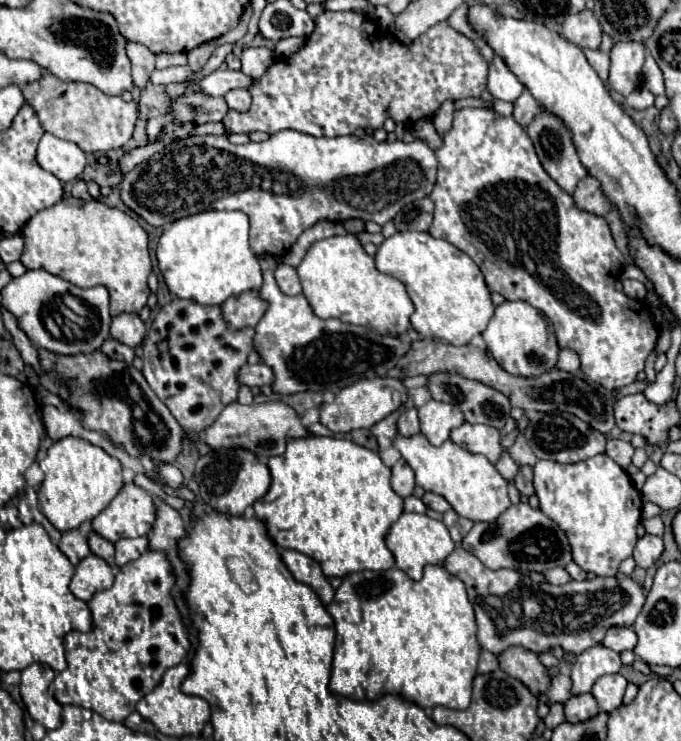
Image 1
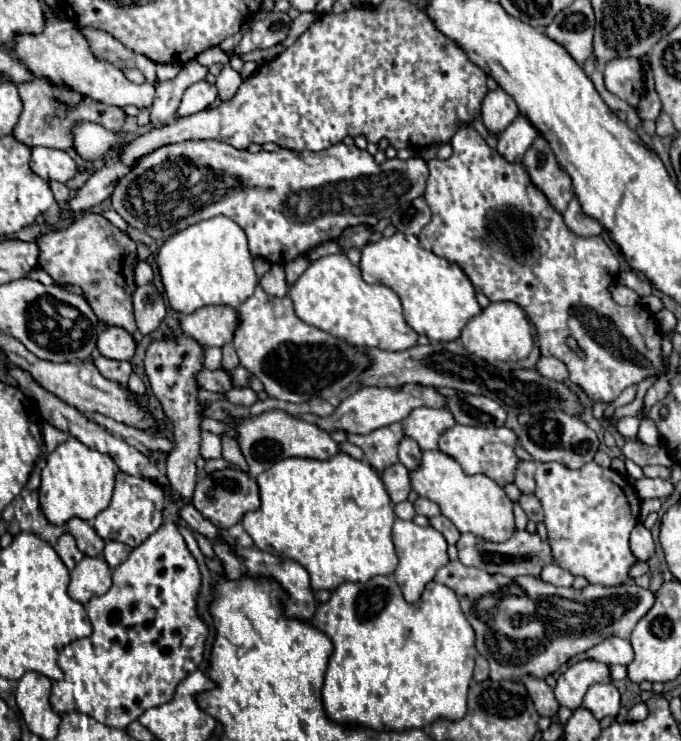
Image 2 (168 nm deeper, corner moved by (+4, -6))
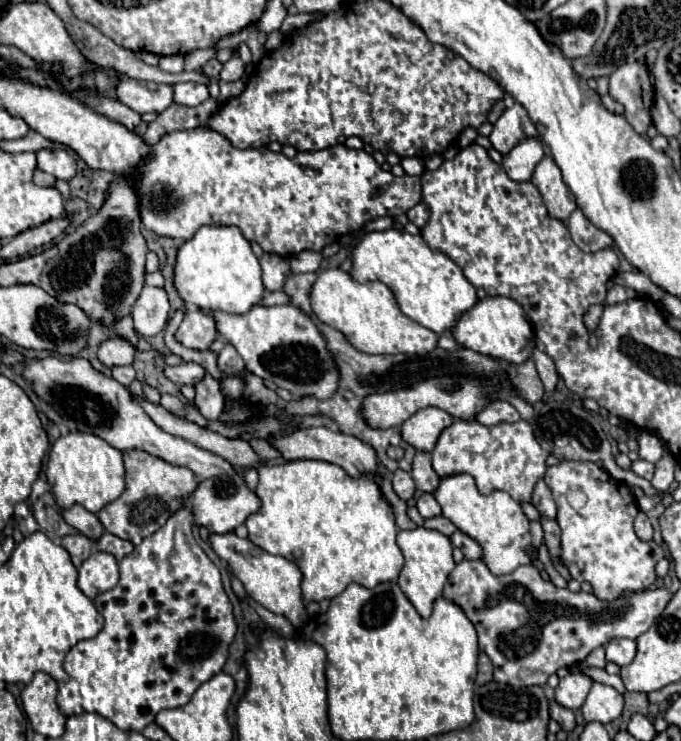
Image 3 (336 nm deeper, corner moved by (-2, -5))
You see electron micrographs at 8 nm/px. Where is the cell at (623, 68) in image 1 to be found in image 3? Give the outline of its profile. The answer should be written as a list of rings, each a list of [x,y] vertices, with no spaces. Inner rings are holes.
[[[624,63],[610,75],[610,95],[626,109],[624,117],[640,135],[652,125],[650,107],[654,101],[654,89],[650,85],[650,73],[644,63]]]

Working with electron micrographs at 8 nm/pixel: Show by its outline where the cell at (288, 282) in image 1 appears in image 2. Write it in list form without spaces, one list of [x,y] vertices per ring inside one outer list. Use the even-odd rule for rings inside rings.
[[[270,264],[270,270],[260,278],[260,286],[270,296],[286,296],[286,278],[284,278],[284,266],[282,264]]]

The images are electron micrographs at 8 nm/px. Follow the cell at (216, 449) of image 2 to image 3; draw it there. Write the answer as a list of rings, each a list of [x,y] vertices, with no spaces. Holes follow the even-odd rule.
[[[132,395],[132,399],[136,403],[140,403],[140,407],[144,409],[144,413],[166,433],[174,435],[174,437],[182,437],[190,443],[194,443],[200,449],[206,449],[222,459],[226,459],[232,465],[238,467],[258,467],[260,457],[252,451],[252,447],[248,445],[248,441],[244,439],[228,439],[220,433],[214,433],[210,429],[204,429],[196,423],[190,423],[182,417],[176,417],[174,413],[170,413],[168,409],[164,409],[162,405],[154,405],[138,395]]]

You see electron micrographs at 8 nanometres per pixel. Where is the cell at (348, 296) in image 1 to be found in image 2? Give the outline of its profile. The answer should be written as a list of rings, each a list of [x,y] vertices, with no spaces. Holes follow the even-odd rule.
[[[344,254],[322,256],[310,262],[306,272],[296,280],[288,296],[294,302],[296,314],[310,326],[316,326],[352,346],[368,346],[400,352],[418,342],[418,334],[406,324],[398,294],[382,284],[366,284],[360,268],[350,264]]]

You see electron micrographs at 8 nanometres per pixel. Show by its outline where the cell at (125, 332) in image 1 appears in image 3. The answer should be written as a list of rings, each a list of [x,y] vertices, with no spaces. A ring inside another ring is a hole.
[[[114,337],[108,339],[100,345],[98,351],[98,359],[106,365],[106,367],[114,367],[114,365],[130,365],[134,361],[134,353],[136,349],[132,347],[130,341],[122,339],[122,337]]]

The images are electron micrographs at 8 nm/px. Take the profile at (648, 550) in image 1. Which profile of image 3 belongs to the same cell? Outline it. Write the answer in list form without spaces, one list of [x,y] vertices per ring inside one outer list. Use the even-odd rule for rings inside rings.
[[[642,511],[638,513],[638,517],[634,519],[634,531],[636,531],[638,539],[642,539],[642,541],[652,541],[652,525],[650,525],[646,513],[642,513]]]

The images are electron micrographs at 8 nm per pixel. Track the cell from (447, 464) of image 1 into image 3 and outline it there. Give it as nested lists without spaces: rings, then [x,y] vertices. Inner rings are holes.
[[[456,473],[442,477],[438,487],[434,489],[434,499],[438,499],[442,507],[442,515],[448,517],[462,533],[470,535],[480,543],[484,551],[484,563],[494,575],[506,575],[520,565],[532,563],[526,547],[530,547],[530,527],[528,517],[522,513],[518,501],[514,501],[506,491],[492,491],[490,495],[478,493],[474,479],[466,473]]]

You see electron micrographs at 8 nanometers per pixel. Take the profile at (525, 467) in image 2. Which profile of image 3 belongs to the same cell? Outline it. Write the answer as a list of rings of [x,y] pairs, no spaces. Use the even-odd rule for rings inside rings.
[[[540,479],[532,491],[532,499],[530,503],[540,511],[540,515],[546,515],[546,517],[556,517],[556,503],[552,499],[552,493],[550,489],[546,487],[544,479]]]

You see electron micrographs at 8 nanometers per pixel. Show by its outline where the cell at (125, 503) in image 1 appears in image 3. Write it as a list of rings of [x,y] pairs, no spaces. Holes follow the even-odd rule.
[[[138,449],[124,451],[124,467],[126,467],[126,489],[116,501],[108,503],[98,513],[98,519],[108,533],[138,545],[142,539],[146,539],[166,523],[166,519],[178,509],[180,505],[178,501],[184,501],[186,497],[192,495],[192,491],[196,489],[196,477],[186,467],[170,465]]]

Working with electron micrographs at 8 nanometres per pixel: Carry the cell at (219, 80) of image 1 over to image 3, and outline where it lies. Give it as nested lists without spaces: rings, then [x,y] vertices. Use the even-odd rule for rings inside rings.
[[[178,83],[174,85],[174,101],[194,107],[200,105],[202,101],[206,101],[208,95],[208,87],[204,83]]]

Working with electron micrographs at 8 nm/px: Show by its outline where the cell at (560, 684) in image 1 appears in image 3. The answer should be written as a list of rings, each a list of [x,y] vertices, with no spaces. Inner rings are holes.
[[[594,683],[580,711],[584,715],[584,721],[600,721],[606,725],[622,715],[622,707],[624,697],[614,687]]]

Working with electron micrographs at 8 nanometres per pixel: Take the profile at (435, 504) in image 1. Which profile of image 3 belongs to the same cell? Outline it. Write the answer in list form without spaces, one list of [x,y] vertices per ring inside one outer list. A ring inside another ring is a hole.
[[[422,493],[422,497],[416,501],[416,507],[418,507],[418,511],[420,511],[420,515],[422,515],[424,519],[442,515],[442,509],[440,509],[438,501],[436,501],[430,493]]]

